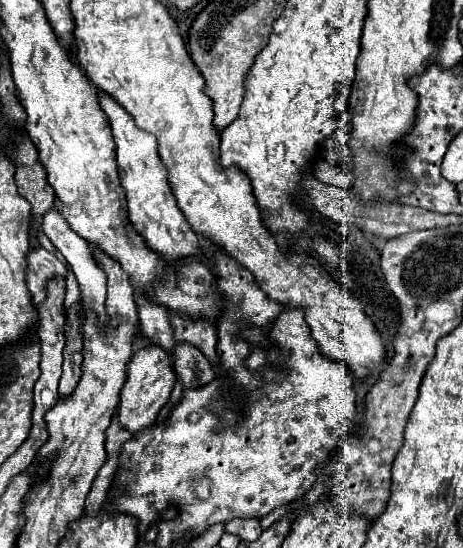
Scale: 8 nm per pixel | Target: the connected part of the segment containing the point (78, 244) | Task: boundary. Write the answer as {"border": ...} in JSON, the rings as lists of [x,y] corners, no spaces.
{"border":[[[49,209],[45,215],[43,215],[43,233],[51,239],[51,243],[63,253],[63,257],[69,261],[69,265],[73,267],[75,275],[77,275],[77,281],[79,281],[79,291],[81,291],[81,297],[83,297],[83,305],[85,307],[91,307],[97,317],[99,317],[99,323],[101,327],[107,325],[107,313],[103,313],[103,305],[105,305],[105,273],[97,267],[93,255],[91,255],[91,247],[89,243],[79,237],[77,233],[71,231],[71,227],[67,225],[67,221],[61,217],[61,213],[57,209]]]}

